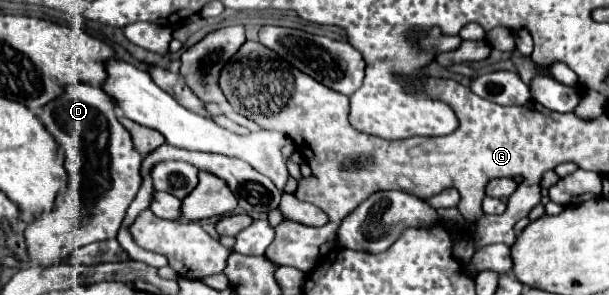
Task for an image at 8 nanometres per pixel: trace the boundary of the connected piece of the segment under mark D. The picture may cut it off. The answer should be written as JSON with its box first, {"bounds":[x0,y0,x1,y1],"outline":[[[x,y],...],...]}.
{"bounds":[23,81,143,267],"outline":[[[81,81],[67,85],[57,99],[41,107],[39,121],[55,137],[69,179],[55,207],[37,215],[25,227],[23,237],[29,259],[39,267],[53,267],[69,259],[73,249],[117,237],[125,211],[141,185],[139,169],[143,157],[135,151],[129,131],[119,123],[115,103],[99,87]]]}

